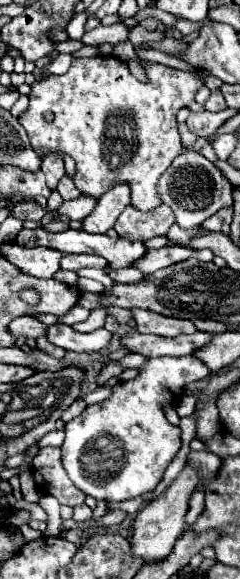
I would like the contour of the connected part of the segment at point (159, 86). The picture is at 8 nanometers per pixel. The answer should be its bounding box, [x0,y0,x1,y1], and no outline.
[18,55,210,211]

